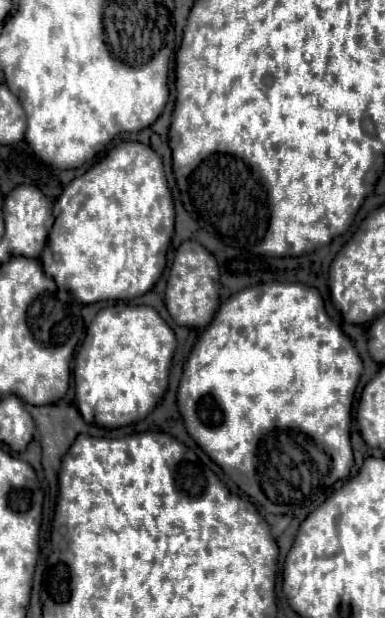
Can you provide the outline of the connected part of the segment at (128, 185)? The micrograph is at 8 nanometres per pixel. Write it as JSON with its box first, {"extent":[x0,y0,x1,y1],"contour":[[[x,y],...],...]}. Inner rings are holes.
{"extent":[41,141,175,305],"contour":[[[121,141],[107,153],[105,159],[65,187],[54,203],[53,212],[55,225],[49,233],[49,243],[41,253],[41,263],[43,271],[55,279],[57,298],[62,303],[88,305],[107,299],[133,299],[147,293],[161,277],[171,237],[167,237],[163,229],[147,225],[143,217],[155,217],[155,221],[159,221],[159,217],[175,217],[175,209],[161,157],[151,147],[139,141]]]}

